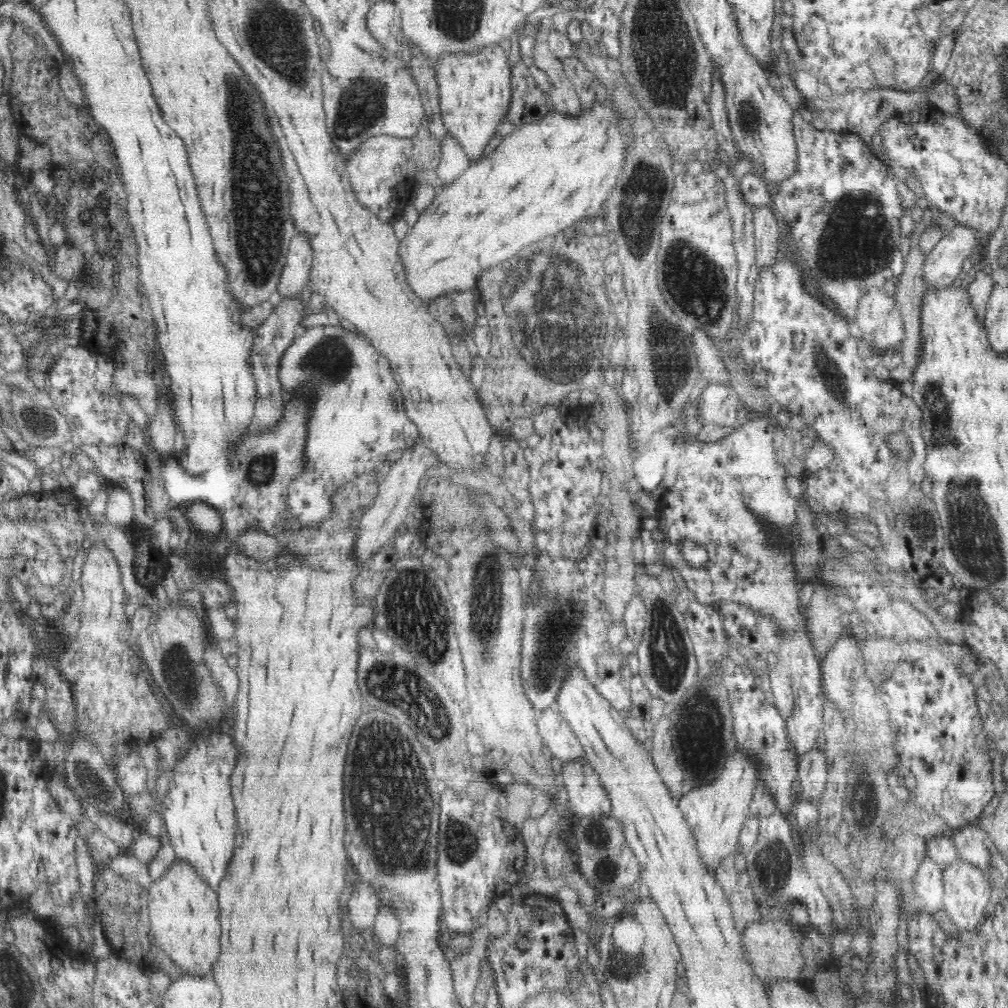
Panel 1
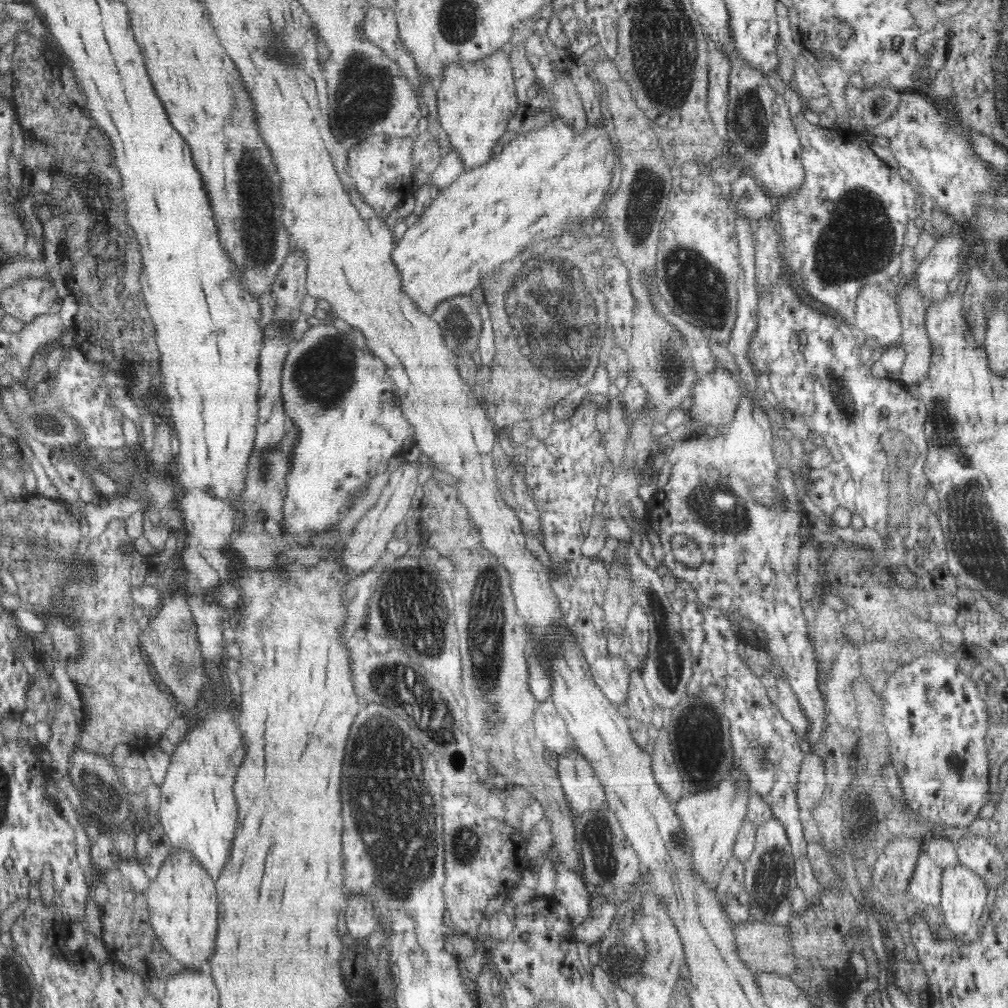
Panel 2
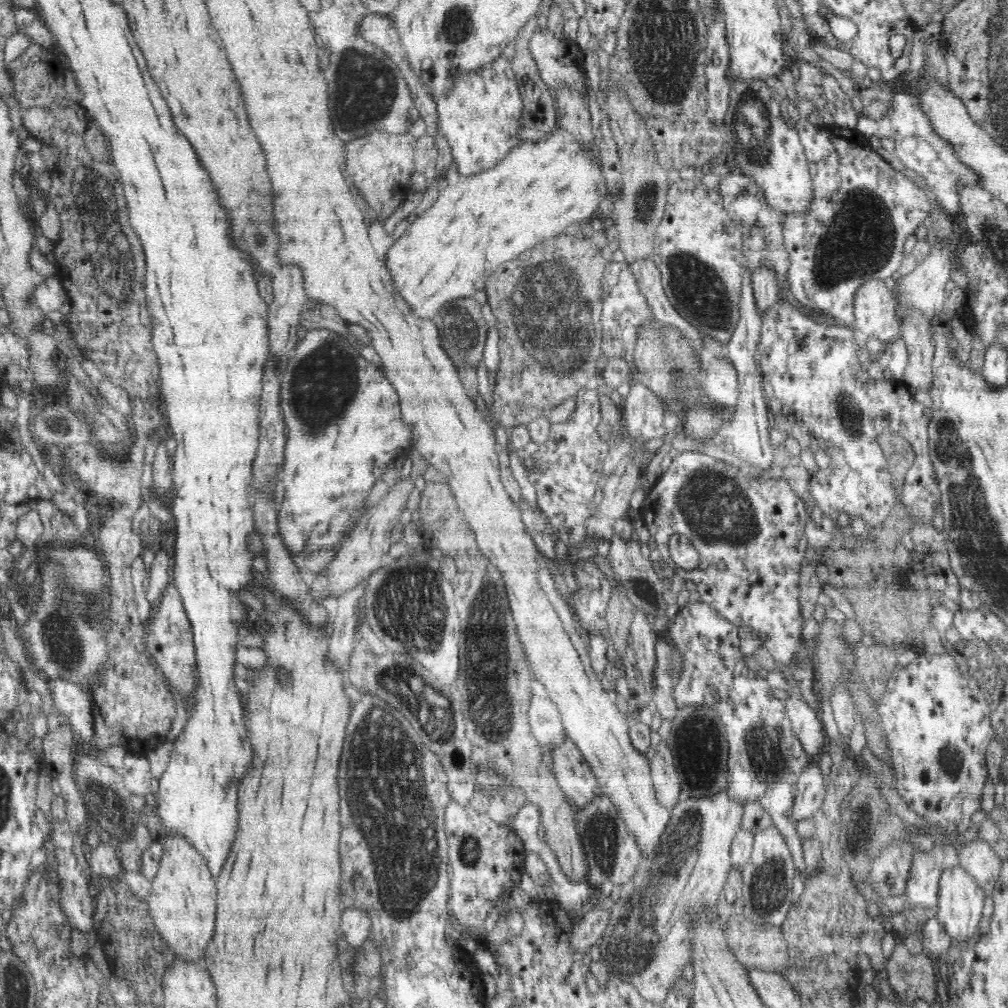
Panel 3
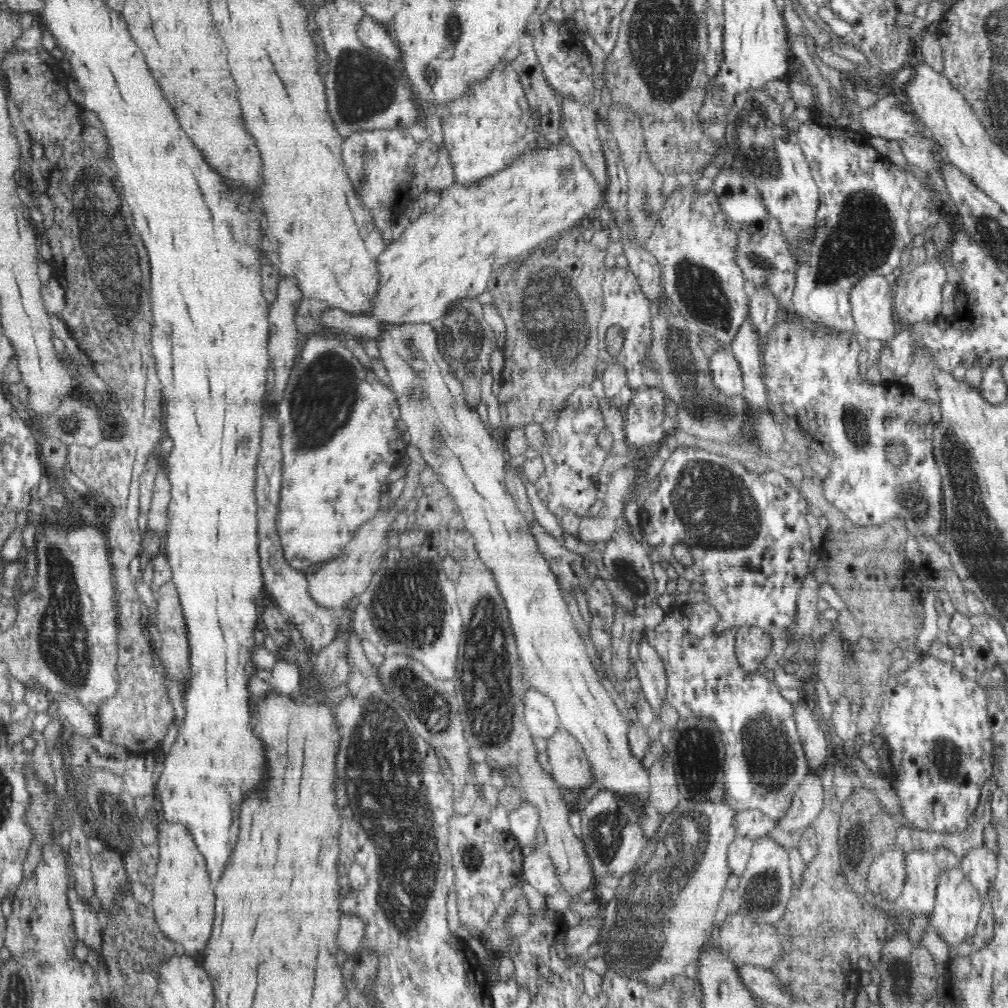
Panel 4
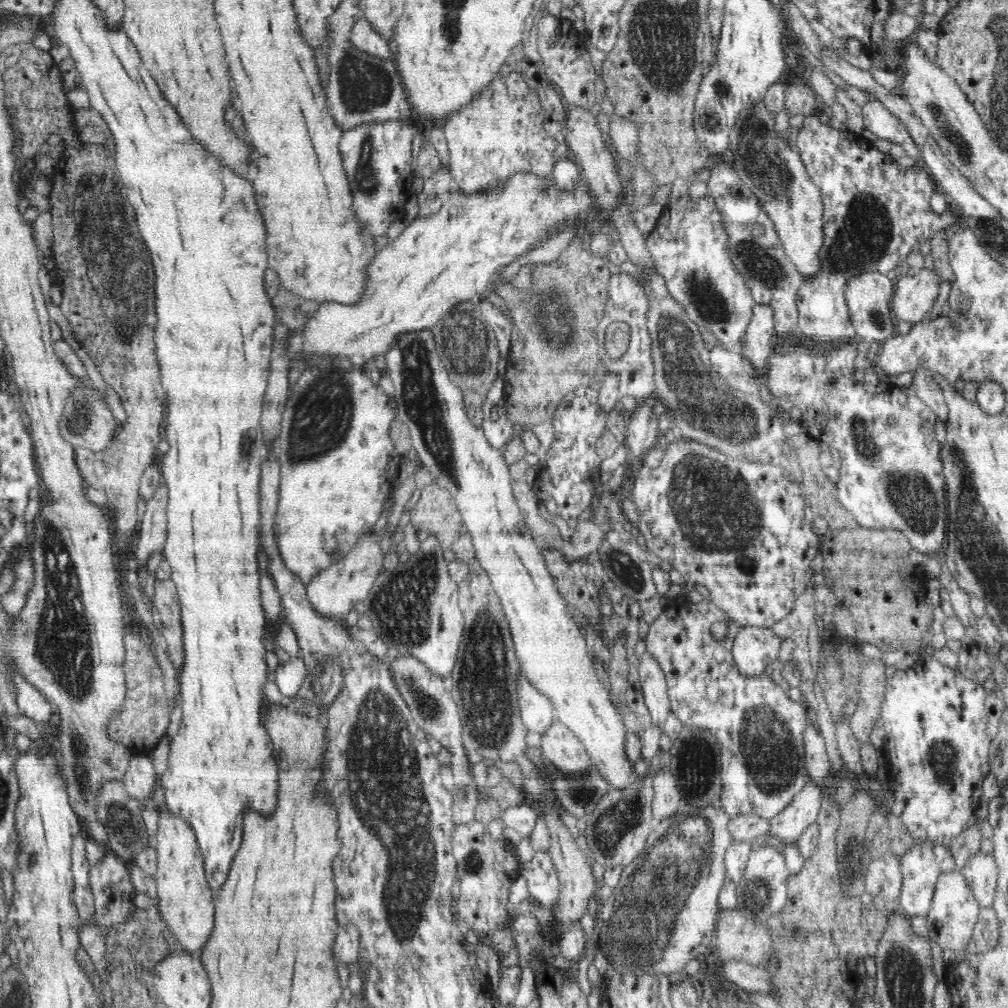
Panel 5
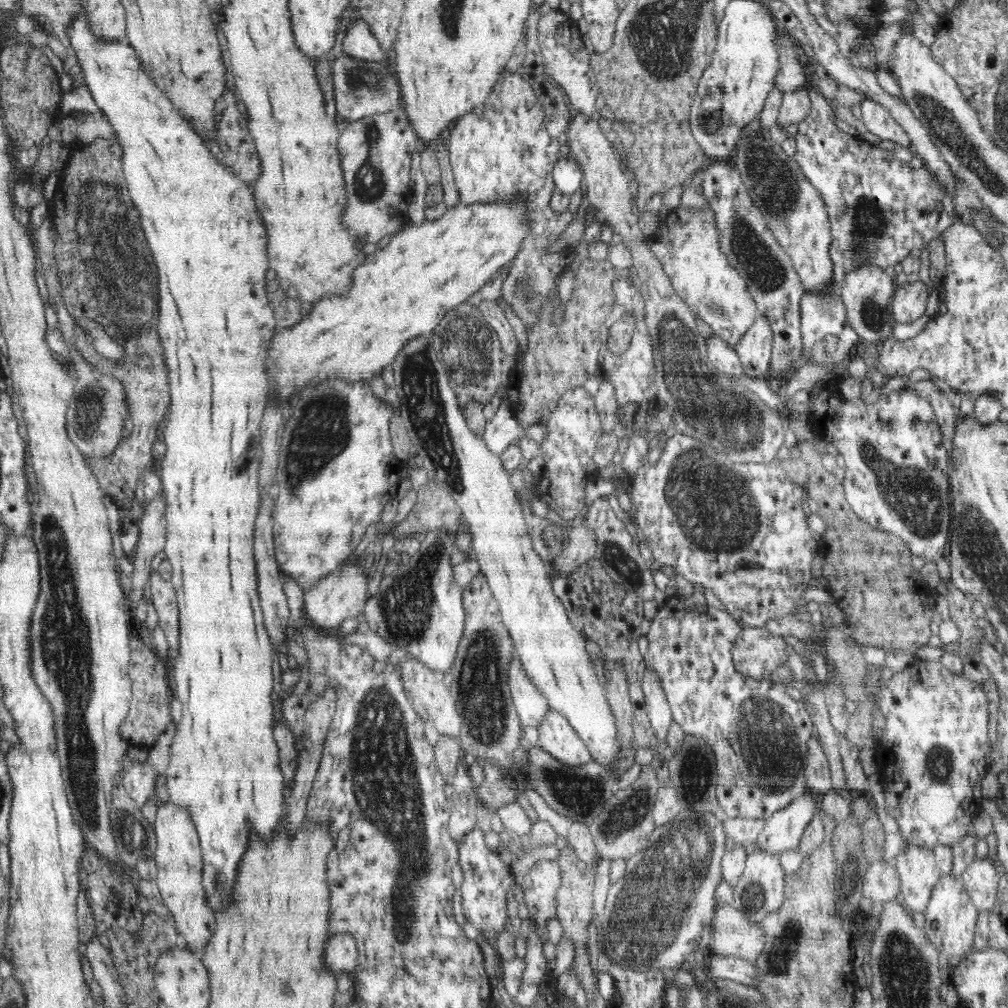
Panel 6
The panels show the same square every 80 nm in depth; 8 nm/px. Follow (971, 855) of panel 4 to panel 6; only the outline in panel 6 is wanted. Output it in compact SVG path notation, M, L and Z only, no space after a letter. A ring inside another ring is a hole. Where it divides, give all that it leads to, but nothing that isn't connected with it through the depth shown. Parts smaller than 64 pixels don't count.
M988 856L975 858L961 878L964 889L978 912L990 911L995 907L1000 874Z

